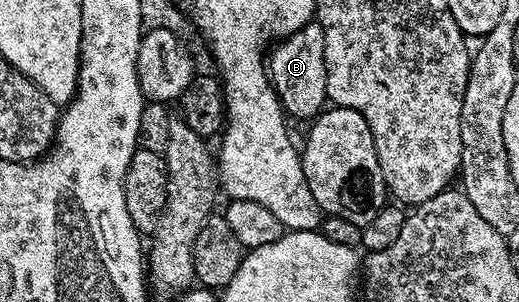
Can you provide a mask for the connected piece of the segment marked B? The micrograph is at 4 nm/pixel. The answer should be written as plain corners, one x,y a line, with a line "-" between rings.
311,21
299,31
281,40
269,52
268,74
270,84
273,85
278,99
282,102
282,110
286,112
287,116
291,120
313,120
314,116
319,114
328,103
326,70
324,69
324,29
322,26
317,21

